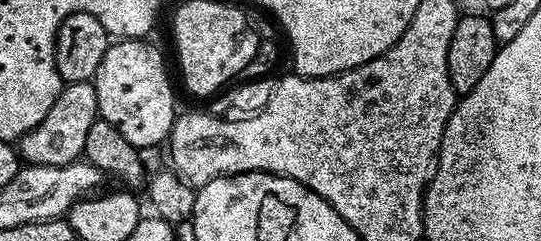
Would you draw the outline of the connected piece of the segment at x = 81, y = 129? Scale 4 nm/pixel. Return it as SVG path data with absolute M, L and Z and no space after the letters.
M69 82L57 93L54 104L46 112L46 120L42 120L33 130L25 130L18 139L18 153L25 163L33 166L65 166L77 161L86 148L86 135L90 133L90 124L98 120L98 96L92 82Z

